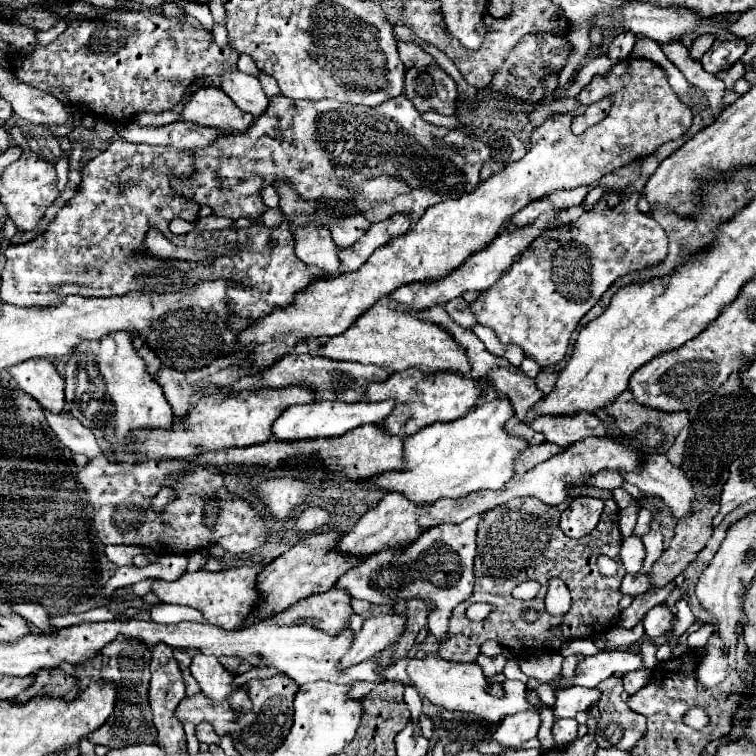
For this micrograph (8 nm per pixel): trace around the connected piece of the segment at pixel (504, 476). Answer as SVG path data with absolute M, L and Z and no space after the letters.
M498 397L494 401L488 401L476 409L472 409L466 417L460 417L450 423L434 423L418 433L404 437L402 441L402 457L404 457L404 469L402 471L388 471L378 473L376 477L364 479L368 489L382 489L382 491L396 491L404 493L404 497L412 499L416 505L432 505L438 499L460 499L468 493L482 491L482 489L500 489L512 475L514 475L514 459L528 447L528 443L520 437L510 437L504 431L504 423L514 415L512 403L506 397Z

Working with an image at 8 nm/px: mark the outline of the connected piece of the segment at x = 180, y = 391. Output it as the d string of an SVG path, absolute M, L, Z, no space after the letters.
M162 367L156 373L156 381L160 383L160 387L164 389L164 395L168 399L168 403L172 405L172 411L176 417L184 417L190 411L190 397L192 397L192 387L186 381L182 371L170 369L170 367Z

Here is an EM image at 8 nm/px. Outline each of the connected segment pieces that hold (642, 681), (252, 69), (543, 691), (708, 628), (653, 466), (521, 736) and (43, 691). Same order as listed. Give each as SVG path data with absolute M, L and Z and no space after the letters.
M640 669L640 671L632 671L632 673L626 673L622 677L624 681L624 691L628 695L636 693L638 689L642 689L642 685L646 685L650 681L650 671L648 669Z
M240 55L240 59L238 59L238 71L242 71L242 73L250 73L250 75L254 75L254 77L260 75L260 69L256 67L254 59L248 57L248 55Z
M530 679L528 687L534 687L534 689L538 691L538 697L542 699L542 703L544 703L546 707L552 707L552 705L554 705L554 691L550 689L548 683L538 683L538 681Z
M704 623L698 631L694 631L694 633L690 633L690 635L688 635L688 645L690 645L692 649L706 647L708 637L710 637L712 633L714 633L714 625L712 625L712 623Z
M654 453L648 457L640 473L624 473L628 483L636 485L642 493L660 497L672 511L672 517L680 519L690 513L690 501L696 495L692 481L684 475L680 467L674 467L666 455Z
M524 711L516 715L508 715L500 721L500 727L494 731L494 739L506 747L518 747L524 741L538 735L540 729L540 715L536 711Z
M50 669L50 671L40 671L34 679L34 683L20 693L20 697L16 697L16 703L24 703L30 701L32 697L40 697L40 695L48 695L48 697L64 697L70 689L74 687L74 679L70 675L66 675L60 669Z

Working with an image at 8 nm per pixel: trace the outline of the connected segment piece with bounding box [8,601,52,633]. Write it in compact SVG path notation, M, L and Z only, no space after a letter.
M8 601L12 605L12 609L18 615L24 615L24 619L28 619L28 623L32 623L38 631L48 633L52 627L48 625L48 611L42 605L36 603L20 603L20 601Z

